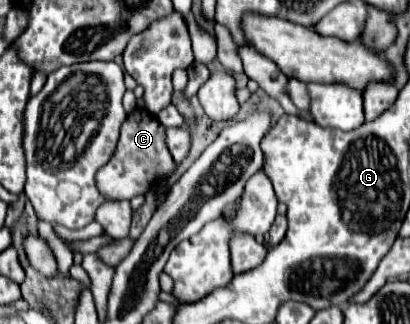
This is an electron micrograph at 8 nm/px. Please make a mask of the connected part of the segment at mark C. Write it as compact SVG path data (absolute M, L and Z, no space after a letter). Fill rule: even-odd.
M135 107L121 125L119 143L111 161L97 173L97 187L107 199L133 199L135 195L145 195L149 191L153 175L171 175L173 169L173 157L165 147L165 127L157 123L153 113L143 107Z

